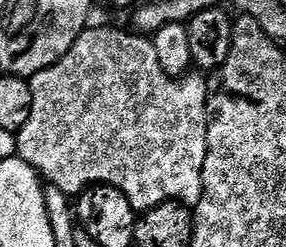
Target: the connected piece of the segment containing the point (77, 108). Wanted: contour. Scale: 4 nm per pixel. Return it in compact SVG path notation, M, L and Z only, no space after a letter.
M114 29L83 30L82 35L76 40L76 44L72 44L72 48L60 61L44 68L44 72L40 72L29 79L32 88L32 117L16 136L16 142L18 142L17 157L24 159L32 169L38 171L39 175L49 185L60 188L65 194L71 196L81 194L83 190L87 190L90 186L111 186L120 192L124 192L124 196L128 196L135 212L151 210L152 207L160 205L161 202L182 202L185 206L193 208L197 206L202 195L202 173L206 159L207 79L198 72L187 73L179 79L170 78L168 72L164 72L164 68L156 56L154 43L149 37L137 32L125 34L122 30Z

